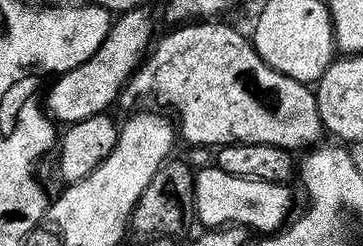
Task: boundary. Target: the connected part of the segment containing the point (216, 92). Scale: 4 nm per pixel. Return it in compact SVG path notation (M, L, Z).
M203 18L172 27L167 30L171 32L163 37L160 35L120 92L118 107L135 110L142 105L139 104L142 100L152 100L155 103L152 105L172 108L178 135L182 139L184 136L191 144L268 144L288 150L316 147L322 141L319 139L325 136L325 129L314 91L306 83L295 81L268 66L255 52L252 41L246 35L243 37L231 24L219 22L215 18Z

